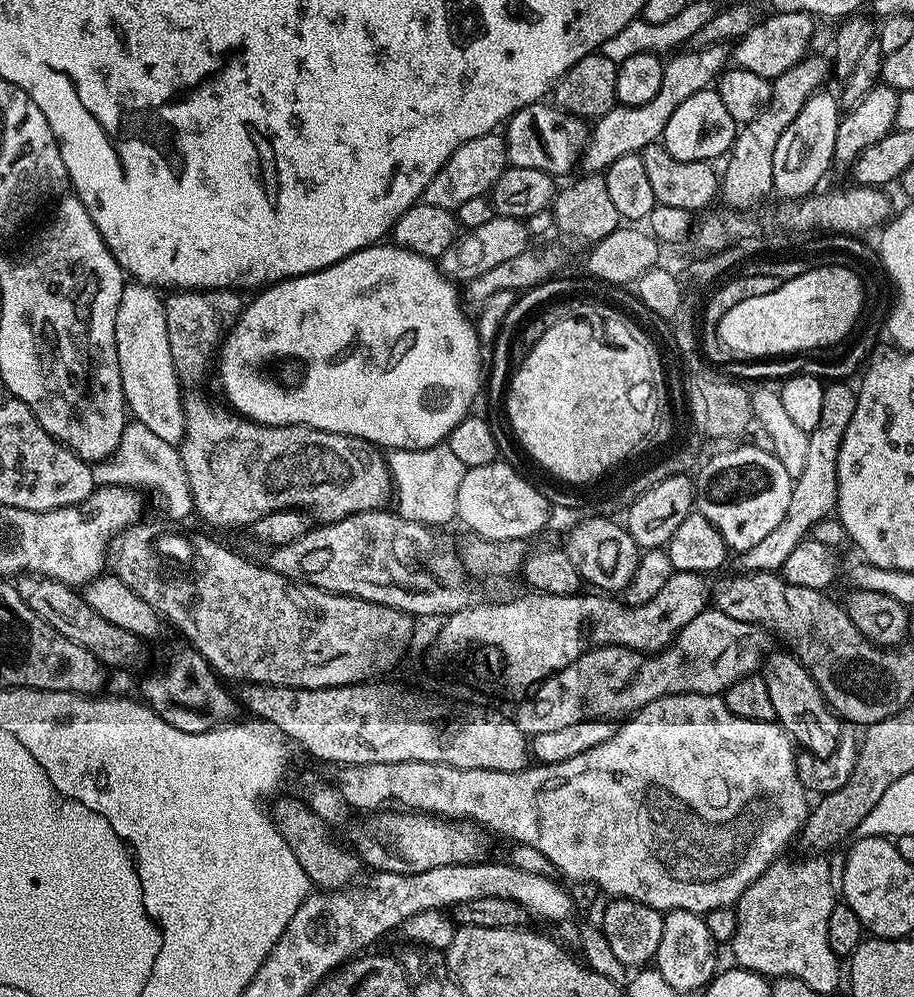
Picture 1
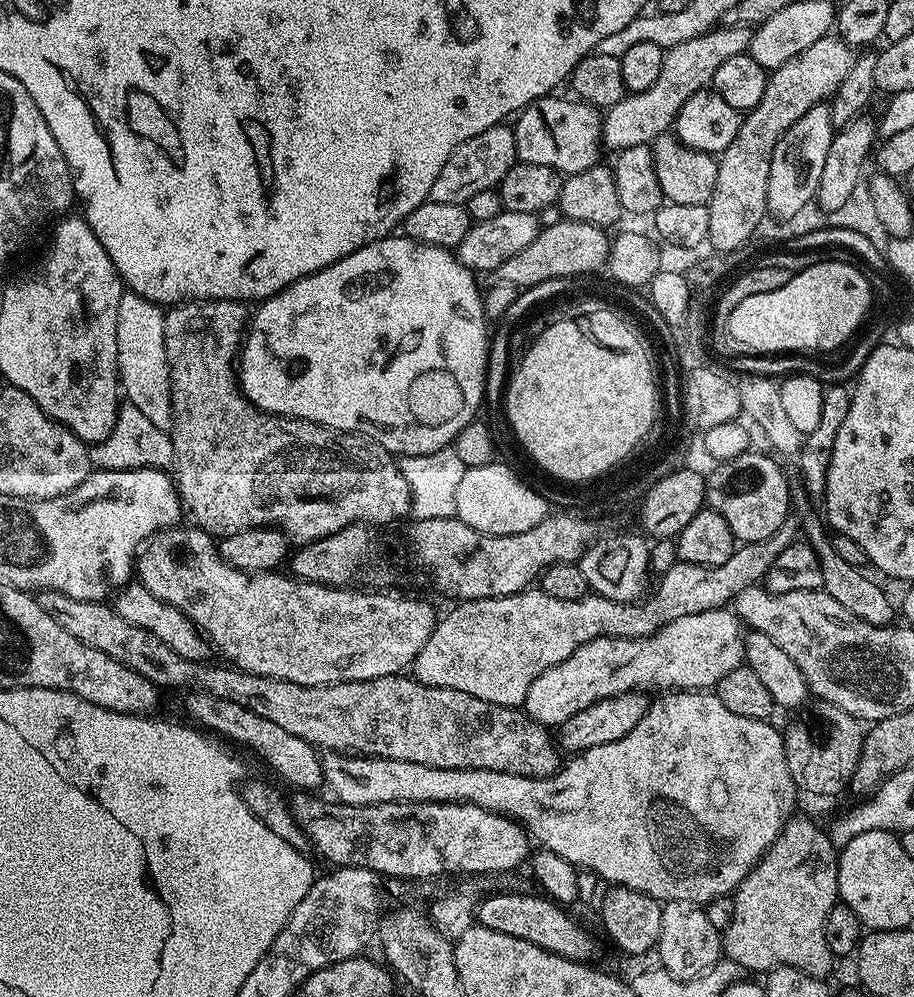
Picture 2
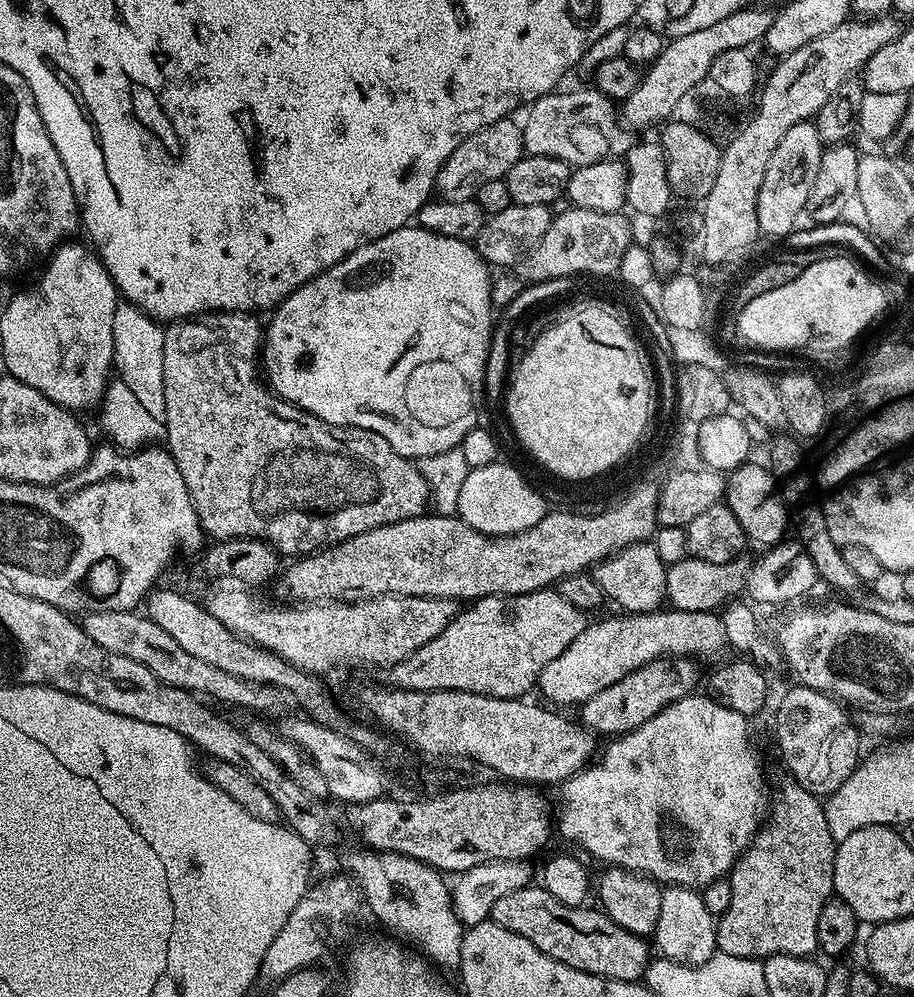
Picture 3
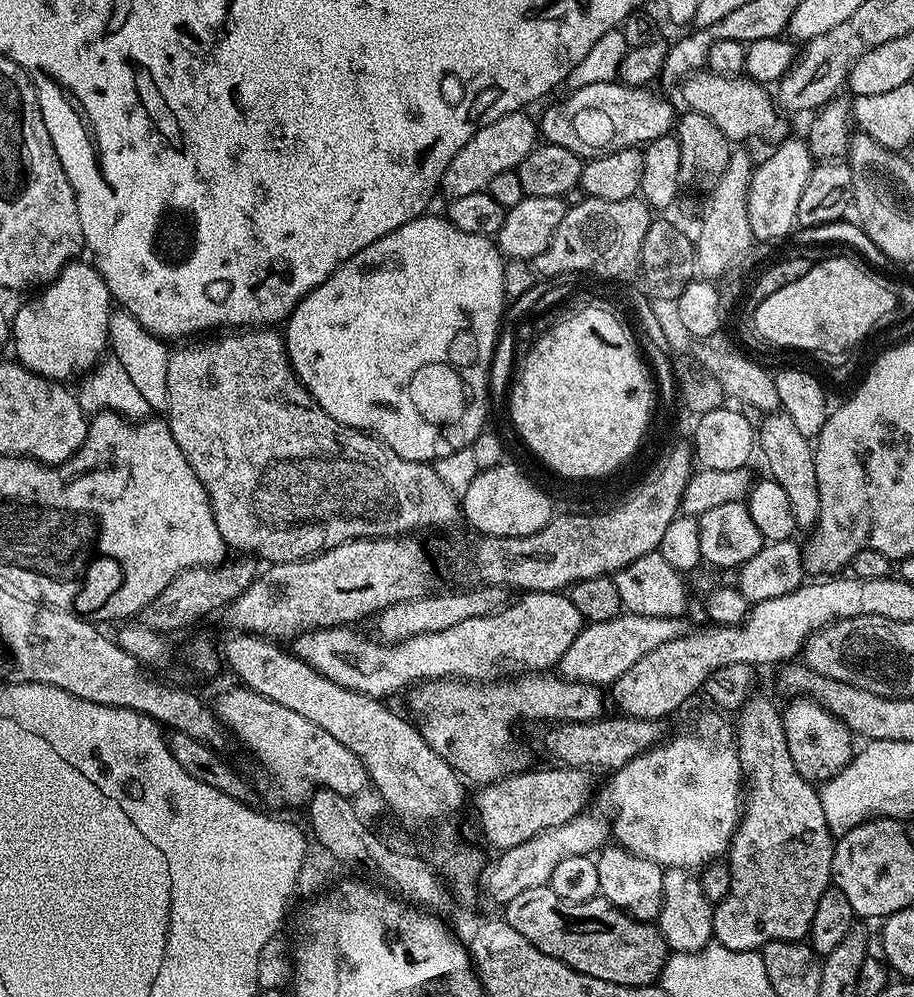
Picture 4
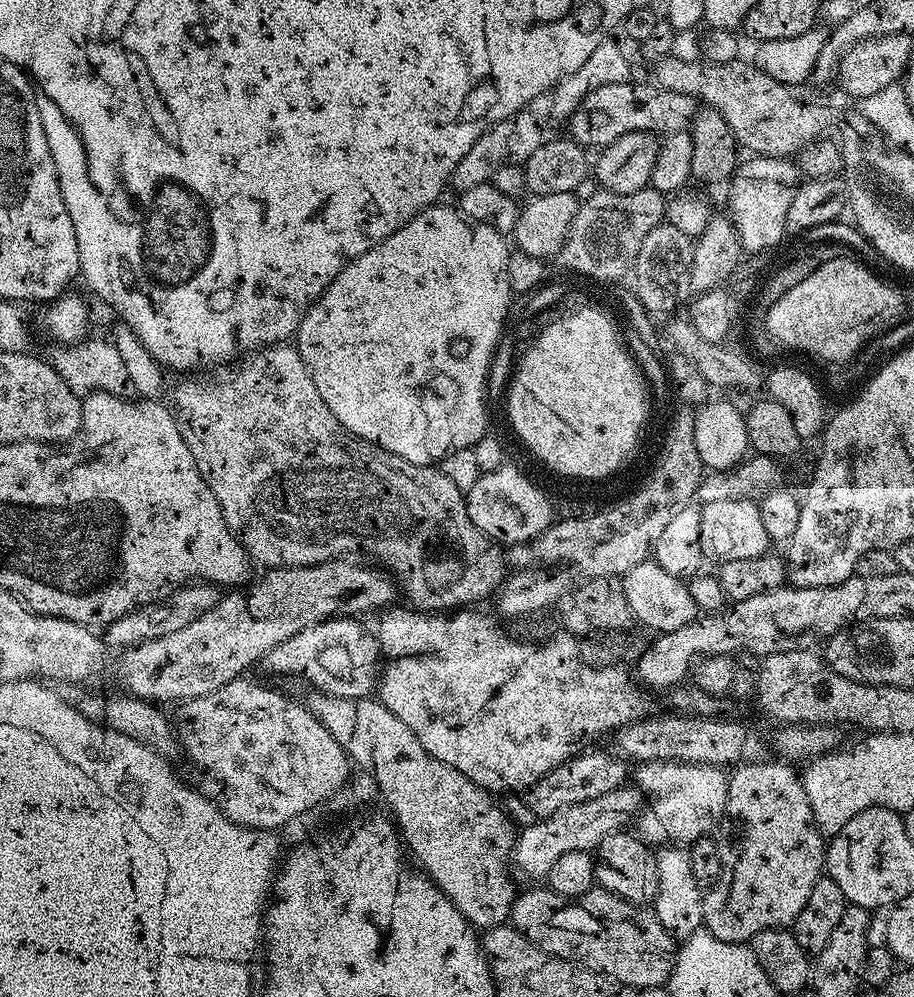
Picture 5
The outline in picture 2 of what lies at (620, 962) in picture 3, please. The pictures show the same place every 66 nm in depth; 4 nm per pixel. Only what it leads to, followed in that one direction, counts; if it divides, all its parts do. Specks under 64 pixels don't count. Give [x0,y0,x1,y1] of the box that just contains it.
[474,892,591,961]

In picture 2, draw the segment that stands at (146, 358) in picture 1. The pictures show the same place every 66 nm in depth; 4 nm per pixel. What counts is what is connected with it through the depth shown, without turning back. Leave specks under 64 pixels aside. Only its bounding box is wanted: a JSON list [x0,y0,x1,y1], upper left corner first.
[118,291,172,430]

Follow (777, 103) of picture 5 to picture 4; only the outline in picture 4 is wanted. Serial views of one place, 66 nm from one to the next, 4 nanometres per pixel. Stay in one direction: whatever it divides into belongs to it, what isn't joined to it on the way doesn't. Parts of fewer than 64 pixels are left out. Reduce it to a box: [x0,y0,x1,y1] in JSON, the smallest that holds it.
[678,70,789,142]

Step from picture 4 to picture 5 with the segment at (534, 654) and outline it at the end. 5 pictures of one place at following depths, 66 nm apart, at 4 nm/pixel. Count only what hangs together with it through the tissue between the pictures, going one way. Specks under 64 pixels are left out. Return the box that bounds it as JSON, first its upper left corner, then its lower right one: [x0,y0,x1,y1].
[263,616,382,698]

